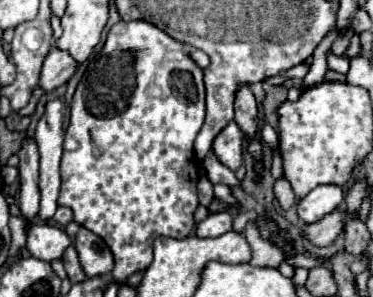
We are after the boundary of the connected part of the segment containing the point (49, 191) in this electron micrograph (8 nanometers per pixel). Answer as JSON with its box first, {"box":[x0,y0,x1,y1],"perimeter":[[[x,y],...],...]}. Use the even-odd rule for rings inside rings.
{"box":[34,93,62,221],"perimeter":[[[48,93],[44,115],[38,119],[34,141],[40,151],[40,217],[48,221],[56,213],[56,199],[60,189],[60,157],[62,157],[62,107],[60,95]]]}

